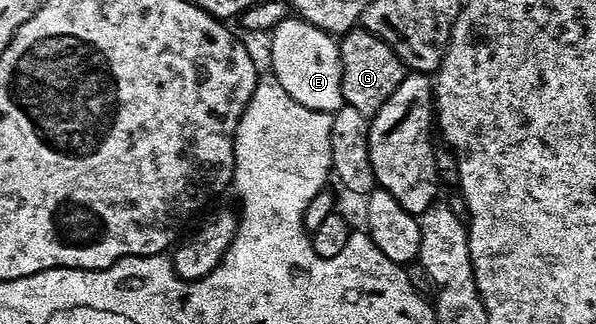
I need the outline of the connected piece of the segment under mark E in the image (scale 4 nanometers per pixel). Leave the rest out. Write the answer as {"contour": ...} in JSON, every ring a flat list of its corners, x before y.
{"contour":[[296,16,282,19,272,31,271,68,274,81,289,96,315,111,336,113,343,107,343,67,338,41,330,33]]}

